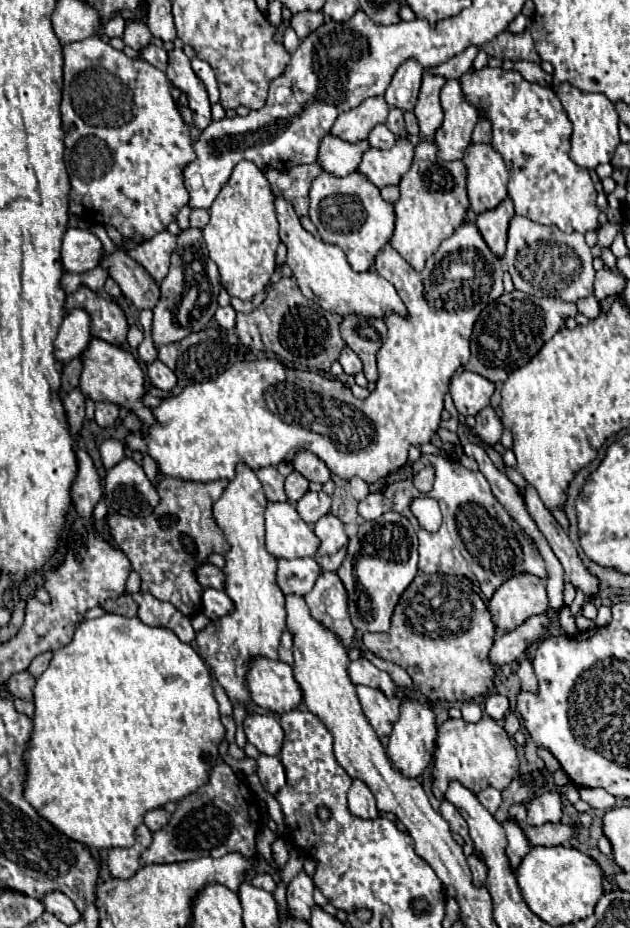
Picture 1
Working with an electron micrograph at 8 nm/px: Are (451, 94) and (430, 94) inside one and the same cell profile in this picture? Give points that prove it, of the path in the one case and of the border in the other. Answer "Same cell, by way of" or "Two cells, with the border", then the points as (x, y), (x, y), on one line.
Two cells, with the border (433, 140), (435, 132), (438, 130), (438, 127), (442, 125), (444, 120), (440, 93), (442, 87), (444, 87), (447, 80)

